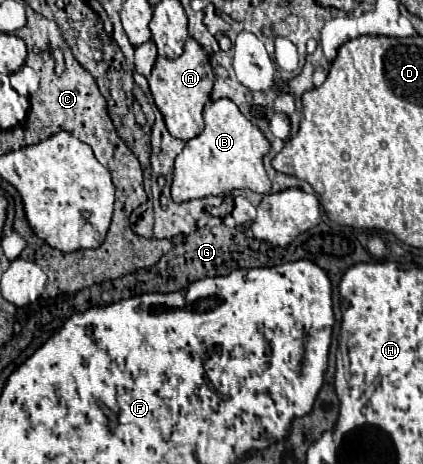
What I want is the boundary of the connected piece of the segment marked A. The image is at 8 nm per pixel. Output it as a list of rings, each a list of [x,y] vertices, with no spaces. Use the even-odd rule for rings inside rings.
[[[187,38],[185,50],[183,50],[183,54],[179,58],[169,60],[169,58],[159,56],[155,66],[153,66],[153,72],[149,74],[147,80],[149,80],[151,96],[153,96],[157,108],[161,110],[161,114],[165,118],[167,130],[175,138],[185,140],[185,142],[195,138],[203,130],[203,116],[201,114],[203,114],[205,102],[209,100],[213,80],[215,80],[213,68],[209,64],[207,54],[201,48],[201,44],[197,40],[193,40],[193,38]]]

